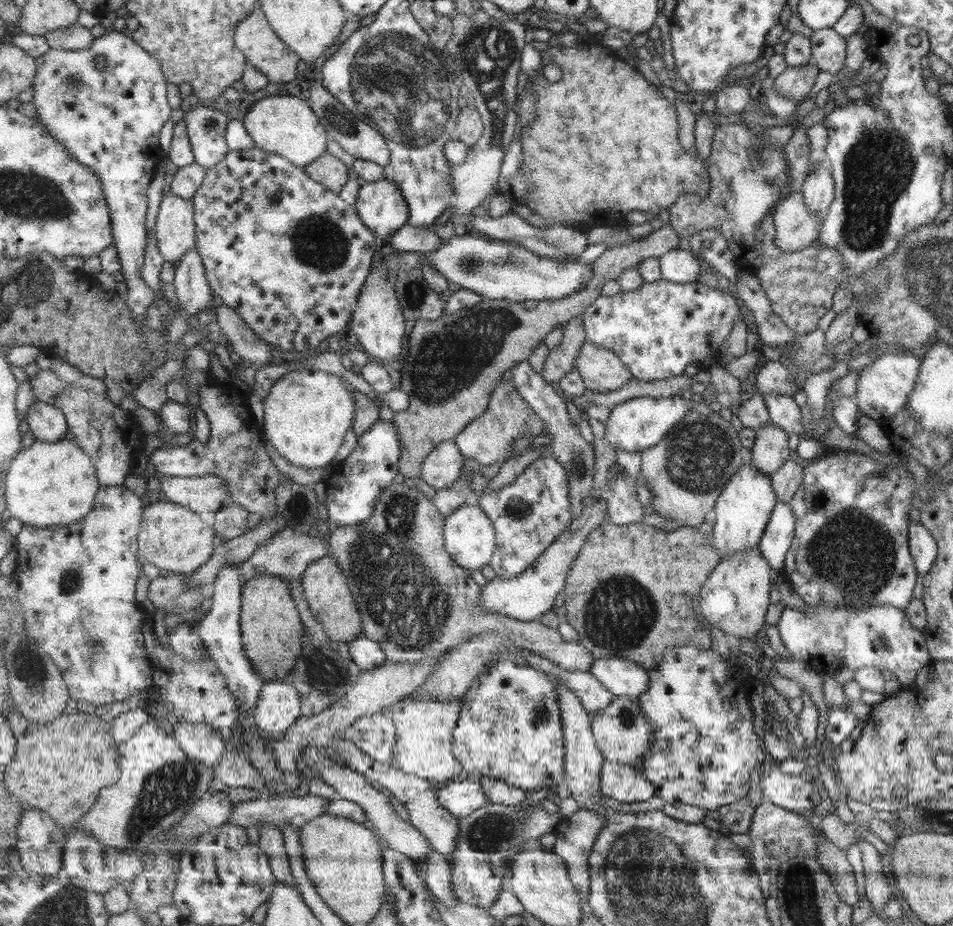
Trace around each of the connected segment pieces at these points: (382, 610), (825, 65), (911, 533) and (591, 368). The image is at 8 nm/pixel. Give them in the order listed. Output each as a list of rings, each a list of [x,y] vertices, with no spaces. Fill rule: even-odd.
[[[403,483],[390,484],[381,495],[379,502],[376,504],[374,516],[363,523],[355,527],[338,527],[330,531],[329,545],[332,548],[333,556],[338,561],[339,566],[348,578],[351,592],[354,593],[355,602],[358,604],[359,612],[363,619],[363,636],[371,638],[380,644],[380,647],[385,651],[386,660],[393,663],[401,664],[415,664],[423,662],[427,658],[434,658],[446,654],[446,651],[453,647],[458,647],[460,644],[469,642],[481,636],[483,634],[498,634],[499,636],[508,636],[510,640],[513,640],[518,646],[529,649],[536,655],[542,656],[543,658],[552,660],[557,666],[565,670],[571,671],[590,671],[590,668],[595,662],[593,654],[590,649],[585,648],[581,643],[576,641],[567,642],[563,640],[563,636],[559,634],[557,629],[548,628],[545,624],[540,623],[539,620],[533,622],[525,622],[521,619],[513,619],[511,617],[500,615],[498,612],[486,611],[485,605],[482,603],[482,589],[475,580],[471,577],[471,571],[463,568],[451,556],[451,553],[446,549],[446,539],[444,527],[446,526],[446,520],[443,519],[443,513],[439,510],[437,504],[434,503],[433,499],[429,500],[423,492],[416,488],[409,488]]]
[[[821,28],[813,31],[810,36],[810,56],[811,62],[819,71],[828,72],[835,75],[841,72],[846,57],[846,38],[836,34],[832,28]]]
[[[910,521],[907,527],[907,542],[916,574],[924,575],[932,567],[937,554],[937,545],[933,537],[923,525]]]
[[[589,340],[581,347],[579,354],[575,369],[579,370],[589,390],[613,392],[634,379],[619,356]]]

